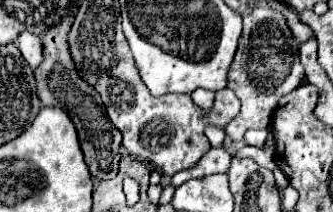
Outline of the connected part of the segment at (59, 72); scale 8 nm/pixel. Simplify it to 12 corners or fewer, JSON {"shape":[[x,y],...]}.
{"shape":[[63,16],[41,36],[35,68],[45,106],[79,130],[91,176],[119,172],[121,132],[79,76]]}

